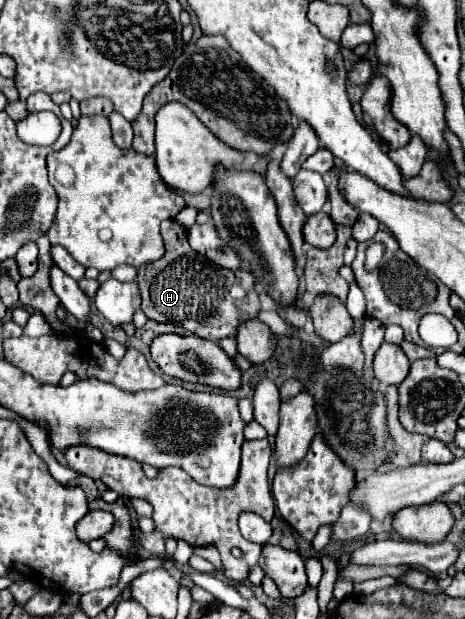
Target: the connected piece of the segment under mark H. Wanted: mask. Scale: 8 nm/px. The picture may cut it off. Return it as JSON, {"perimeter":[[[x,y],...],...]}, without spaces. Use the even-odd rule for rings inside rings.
{"perimeter":[[[173,219],[161,223],[161,235],[165,241],[165,255],[153,265],[141,267],[137,275],[137,285],[143,297],[141,309],[149,319],[179,325],[197,337],[219,341],[223,337],[235,337],[239,323],[257,317],[259,295],[253,285],[243,285],[247,297],[241,301],[229,295],[233,281],[241,281],[241,277],[237,277],[239,273],[213,265],[207,257],[193,251],[187,243],[185,229]]]}

